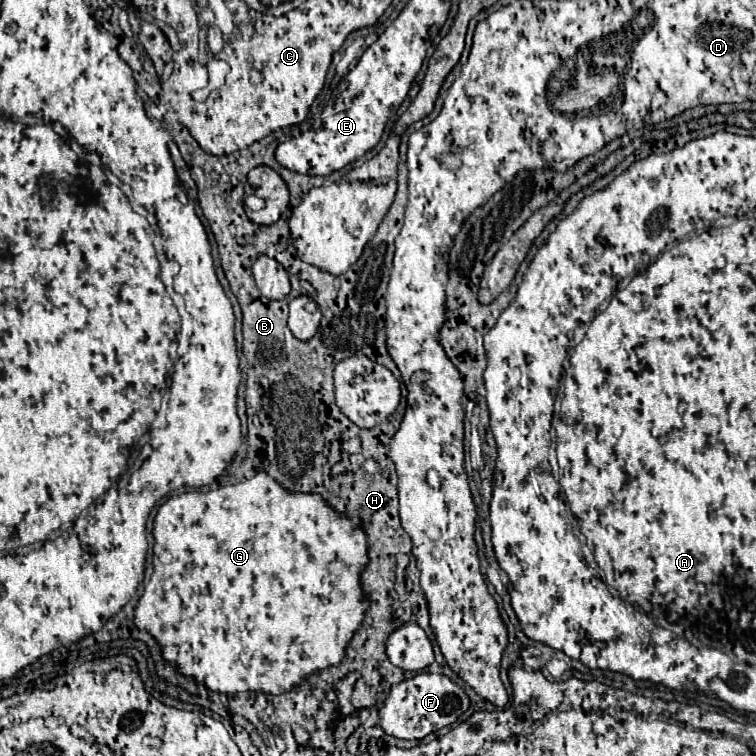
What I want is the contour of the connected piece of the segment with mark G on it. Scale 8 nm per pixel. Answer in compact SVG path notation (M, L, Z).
M259 472L245 482L237 482L217 490L183 492L169 498L157 510L153 538L153 574L135 606L135 626L149 632L157 640L157 644L163 648L163 660L167 660L167 664L175 664L179 672L183 672L183 676L195 678L209 690L227 692L231 696L239 694L241 690L259 690L275 696L291 692L313 672L325 670L329 666L339 666L343 662L345 650L353 640L355 632L359 632L365 612L369 610L369 598L365 596L361 586L361 574L369 564L369 542L361 518L349 518L343 512L337 512L319 494L287 492L277 480L271 480L267 472Z

